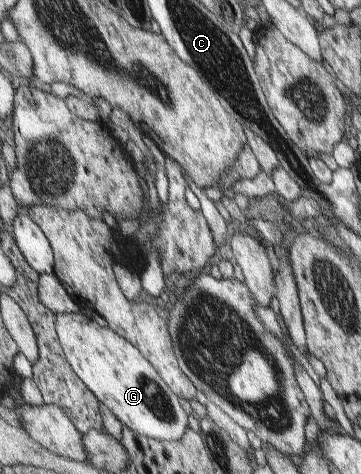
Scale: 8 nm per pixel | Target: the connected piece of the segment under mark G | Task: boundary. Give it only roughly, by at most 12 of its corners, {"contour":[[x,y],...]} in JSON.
{"contour":[[56,314],[71,370],[122,426],[181,438],[187,414],[127,339]]}

